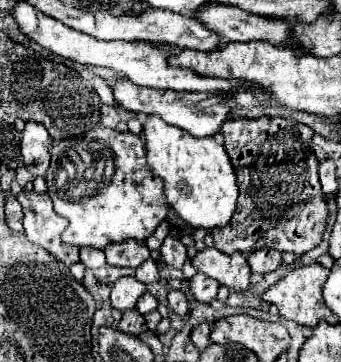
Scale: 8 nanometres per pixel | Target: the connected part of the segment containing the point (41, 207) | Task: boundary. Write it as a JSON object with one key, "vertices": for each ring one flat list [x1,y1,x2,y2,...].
{"vertices":[[22,191,18,195,18,201,22,205,24,231,28,239,38,243,46,251,50,251,56,259,60,259,68,267,72,263,78,263,80,261,78,249,64,247,64,243,60,243,60,235,68,223,66,219,60,219,60,215,54,213,54,207,48,195,46,193,40,195,36,191,30,191,30,193]]}

